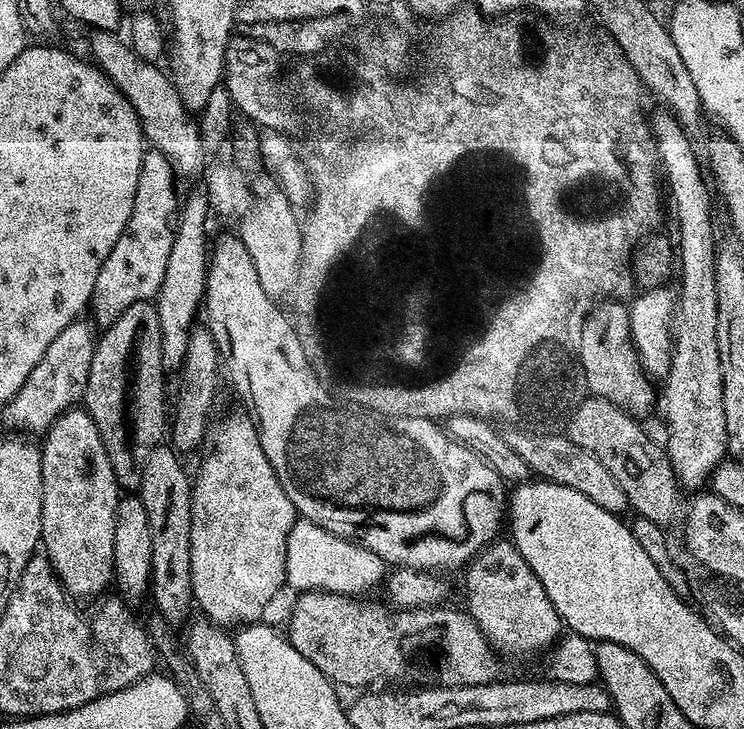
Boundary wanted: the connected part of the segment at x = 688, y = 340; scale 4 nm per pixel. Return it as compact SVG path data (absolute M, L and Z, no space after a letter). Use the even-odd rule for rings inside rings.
M659 110L650 116L650 132L654 140L654 151L662 165L662 172L668 175L668 188L672 191L672 208L676 211L676 228L680 231L680 292L678 288L678 311L674 316L674 343L672 361L667 376L663 377L662 404L664 420L668 423L668 461L676 472L681 489L700 490L709 483L713 470L726 458L726 410L722 410L722 358L718 358L718 296L716 294L716 224L712 221L712 196L708 184L700 173L700 164L692 153L691 139L685 138L675 116Z

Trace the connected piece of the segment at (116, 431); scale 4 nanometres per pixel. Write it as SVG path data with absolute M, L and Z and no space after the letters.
M134 302L134 306L127 308L114 323L107 325L99 333L94 350L94 358L90 362L90 378L86 378L86 390L82 407L84 411L94 418L94 426L98 426L98 434L102 438L102 446L106 446L106 454L110 458L110 466L116 475L116 481L121 489L139 489L142 482L142 470L132 466L130 454L126 452L124 434L122 430L128 430L128 434L136 428L136 414L134 414L134 388L136 388L136 366L138 366L138 342L146 326L142 326L142 318L158 318L150 312L150 302Z

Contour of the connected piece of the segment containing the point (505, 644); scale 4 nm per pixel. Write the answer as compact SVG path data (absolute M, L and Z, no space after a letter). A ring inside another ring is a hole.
M511 539L493 540L471 557L464 574L464 584L468 587L466 611L501 657L540 652L557 643L562 632L558 610L554 610L542 582L538 582L538 574L530 570Z

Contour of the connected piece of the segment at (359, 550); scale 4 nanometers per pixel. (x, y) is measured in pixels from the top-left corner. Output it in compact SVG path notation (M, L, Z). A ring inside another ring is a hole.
M303 518L297 519L290 530L286 542L286 574L287 587L296 588L297 593L319 590L321 592L337 592L343 596L363 597L363 592L376 588L385 581L386 565L374 550L366 550L361 544L352 540L338 538L330 534L330 530L322 530L314 522Z

